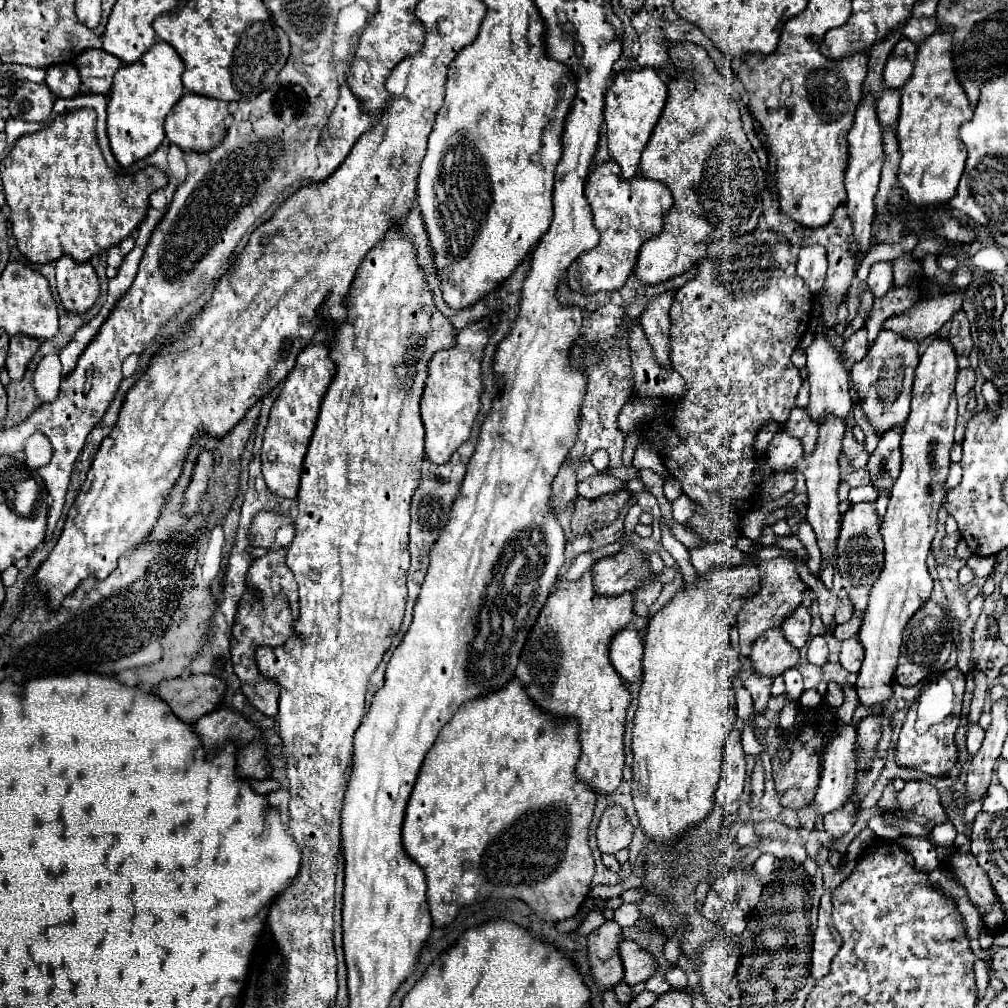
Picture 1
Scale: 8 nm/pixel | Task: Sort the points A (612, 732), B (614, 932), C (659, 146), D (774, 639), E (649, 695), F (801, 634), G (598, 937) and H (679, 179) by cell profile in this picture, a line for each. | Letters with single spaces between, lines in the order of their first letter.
A
B G
C H
D
E
F

